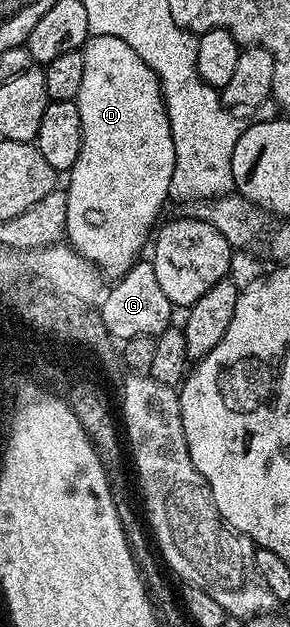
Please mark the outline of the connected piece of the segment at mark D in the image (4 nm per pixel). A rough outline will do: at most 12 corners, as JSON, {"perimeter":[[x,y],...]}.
{"perimeter":[[88,36],[65,237],[104,278],[171,196],[173,131],[129,43]]}

